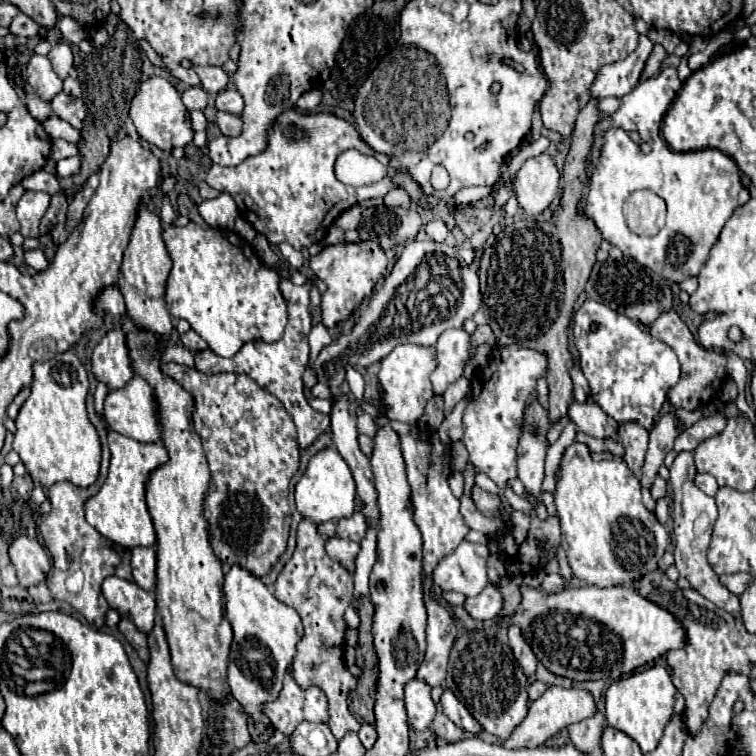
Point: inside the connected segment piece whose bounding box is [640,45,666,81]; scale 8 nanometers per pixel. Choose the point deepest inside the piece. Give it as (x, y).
(657, 57)

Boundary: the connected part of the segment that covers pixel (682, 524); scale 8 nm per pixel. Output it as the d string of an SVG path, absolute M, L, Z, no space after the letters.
M680 451L670 467L670 485L672 485L672 495L674 495L674 559L676 567L680 571L680 577L686 577L690 585L704 595L708 601L712 601L716 607L732 613L734 617L740 617L740 599L738 595L730 593L714 573L714 569L708 565L706 551L710 543L710 533L712 525L716 521L716 501L714 497L708 497L704 491L700 491L692 477L696 475L694 467L694 457L692 451Z

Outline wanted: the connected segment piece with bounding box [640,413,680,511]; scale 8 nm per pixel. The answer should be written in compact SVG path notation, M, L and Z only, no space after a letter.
M672 413L664 415L650 429L650 445L648 445L648 451L646 451L646 459L644 459L644 465L642 465L642 477L640 477L642 499L644 499L644 505L646 505L648 511L654 511L654 505L656 505L656 501L650 495L650 487L654 483L656 475L658 475L660 465L664 463L666 453L672 451L672 443L678 435L680 435L680 431L676 427L676 419L674 419Z

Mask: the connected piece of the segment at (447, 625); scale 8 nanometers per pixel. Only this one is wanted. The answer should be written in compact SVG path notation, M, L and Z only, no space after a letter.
M426 597L426 607L428 607L428 647L426 647L426 657L418 667L416 679L428 683L430 687L442 685L446 679L446 665L448 665L448 655L454 645L456 637L456 625L458 621L452 617L448 609L438 605L432 597Z

